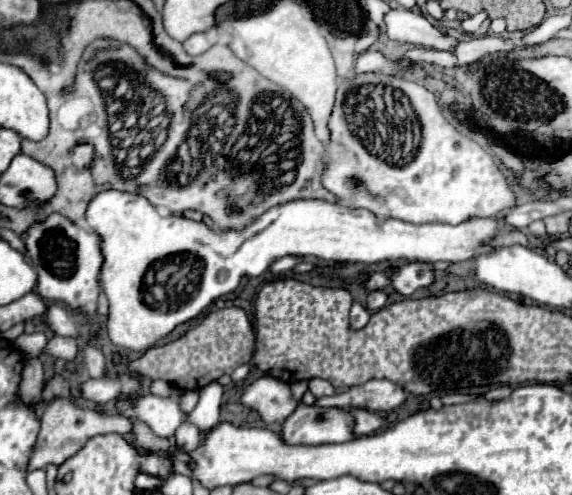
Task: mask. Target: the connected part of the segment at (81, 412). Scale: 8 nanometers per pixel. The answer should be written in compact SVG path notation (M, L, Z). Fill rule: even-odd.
M58 374L48 380L46 388L42 390L40 402L46 402L48 406L44 408L44 414L42 414L42 428L40 428L40 434L38 434L36 450L34 450L34 454L30 458L30 464L28 464L30 470L46 468L48 464L60 466L62 462L72 458L90 438L94 438L98 434L122 434L124 438L130 436L132 424L126 416L98 414L96 410L76 406L74 400L72 400L72 382L58 376Z

